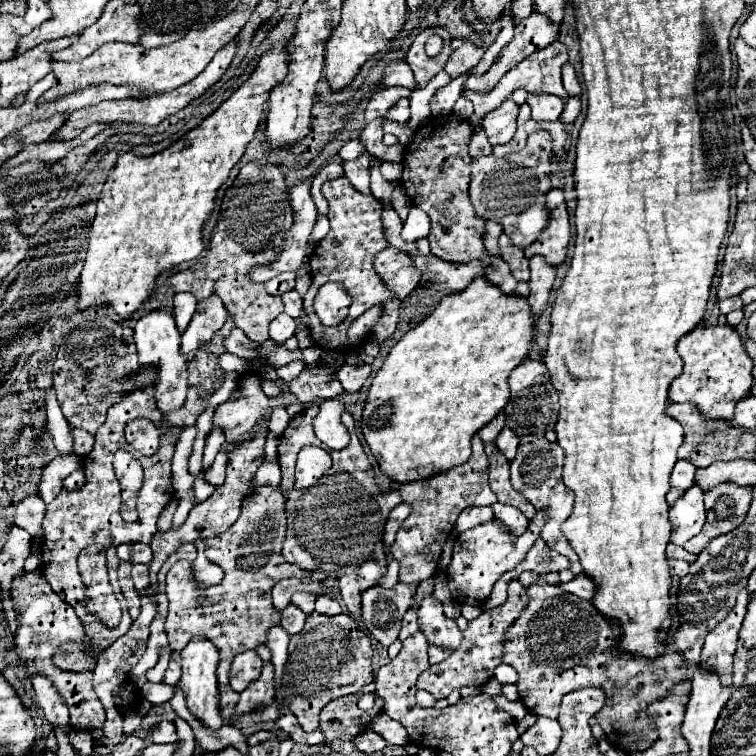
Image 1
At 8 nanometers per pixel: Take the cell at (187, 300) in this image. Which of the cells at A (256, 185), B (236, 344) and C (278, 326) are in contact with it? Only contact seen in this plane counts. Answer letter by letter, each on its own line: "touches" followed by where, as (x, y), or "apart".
A: touches (189, 292)
B: apart
C: apart

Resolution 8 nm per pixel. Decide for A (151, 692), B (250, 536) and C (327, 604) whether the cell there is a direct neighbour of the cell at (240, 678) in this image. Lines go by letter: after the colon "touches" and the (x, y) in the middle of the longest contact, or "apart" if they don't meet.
A: apart
B: touches (232, 661)
C: apart

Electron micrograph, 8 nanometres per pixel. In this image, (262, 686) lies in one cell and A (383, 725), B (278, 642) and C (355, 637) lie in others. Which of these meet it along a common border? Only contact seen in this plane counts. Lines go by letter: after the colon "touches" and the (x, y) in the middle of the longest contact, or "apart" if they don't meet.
A: apart
B: touches (273, 673)
C: touches (260, 705)

